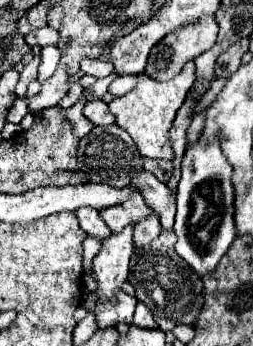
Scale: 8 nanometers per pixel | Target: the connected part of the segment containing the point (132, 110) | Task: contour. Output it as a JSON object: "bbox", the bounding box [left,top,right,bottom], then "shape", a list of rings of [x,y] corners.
{"bbox":[108,61,194,161],"shape":[[[190,61],[174,79],[170,79],[166,83],[158,83],[156,79],[148,79],[148,75],[142,75],[136,89],[132,89],[124,97],[116,97],[108,105],[110,111],[116,115],[116,125],[122,127],[126,133],[130,133],[138,151],[144,157],[166,159],[166,161],[174,159],[174,149],[170,143],[170,127],[172,127],[172,121],[174,121],[178,109],[182,107],[188,91],[192,89],[192,83],[194,83],[194,63]]]}

